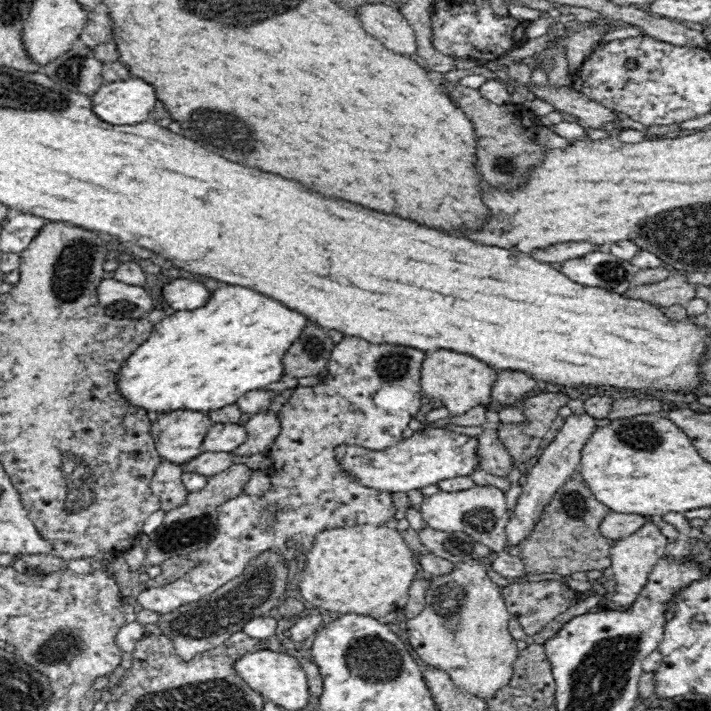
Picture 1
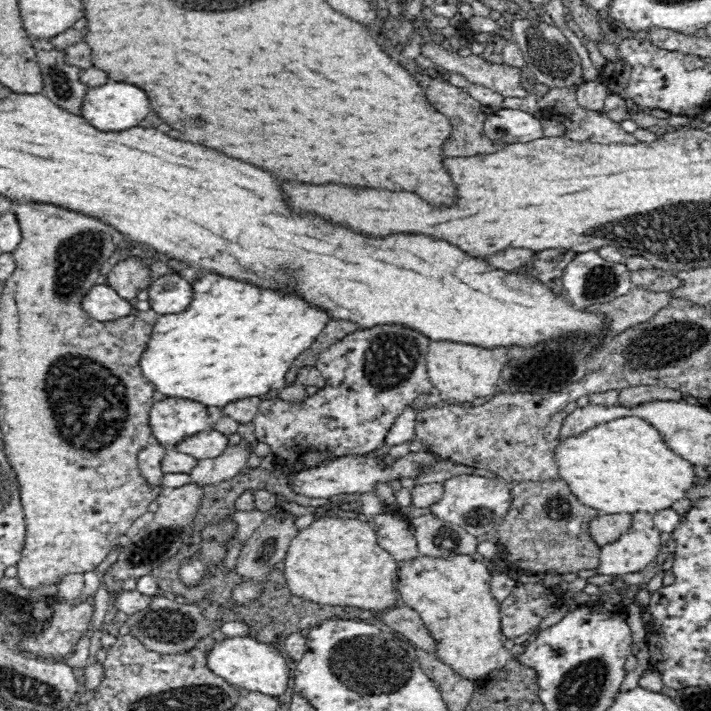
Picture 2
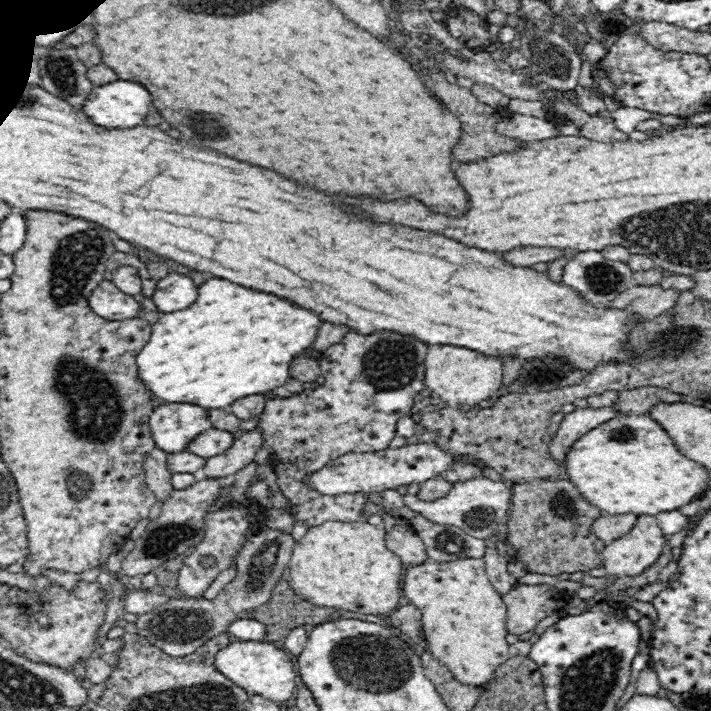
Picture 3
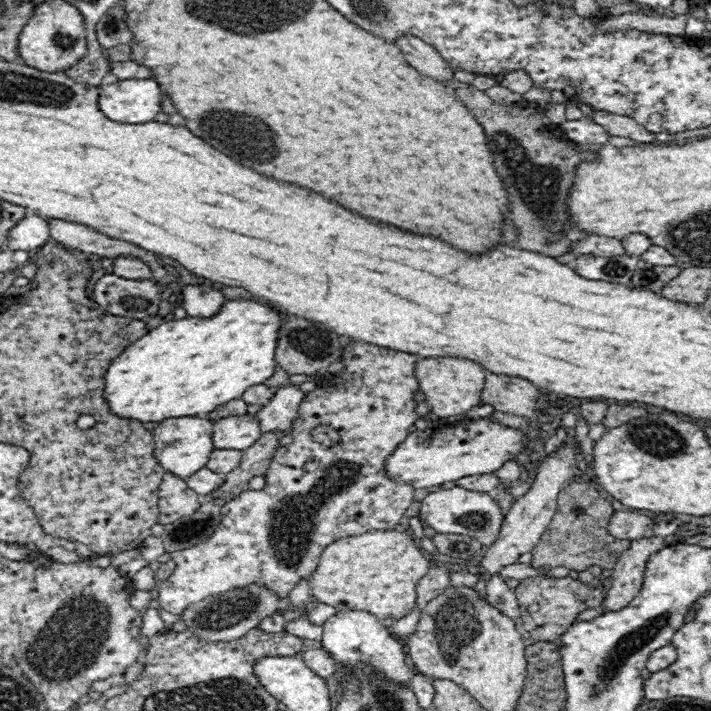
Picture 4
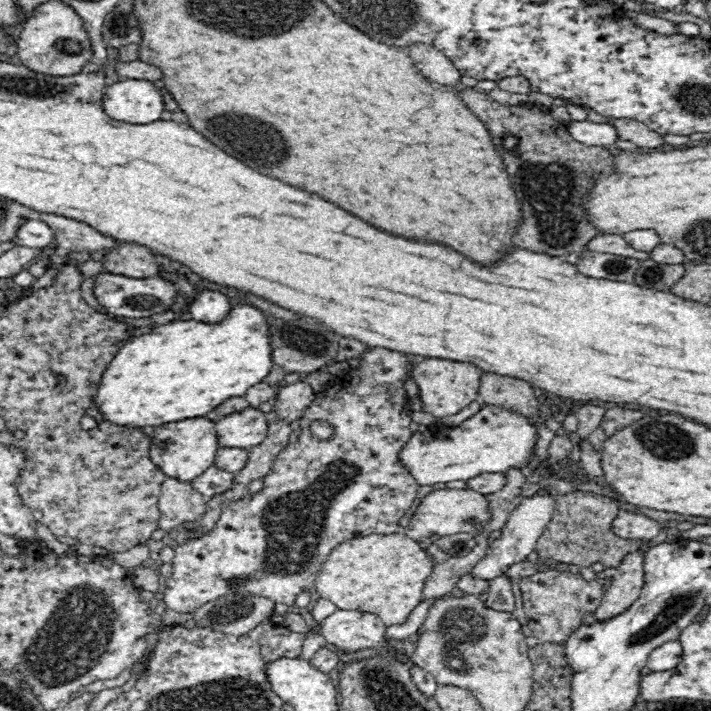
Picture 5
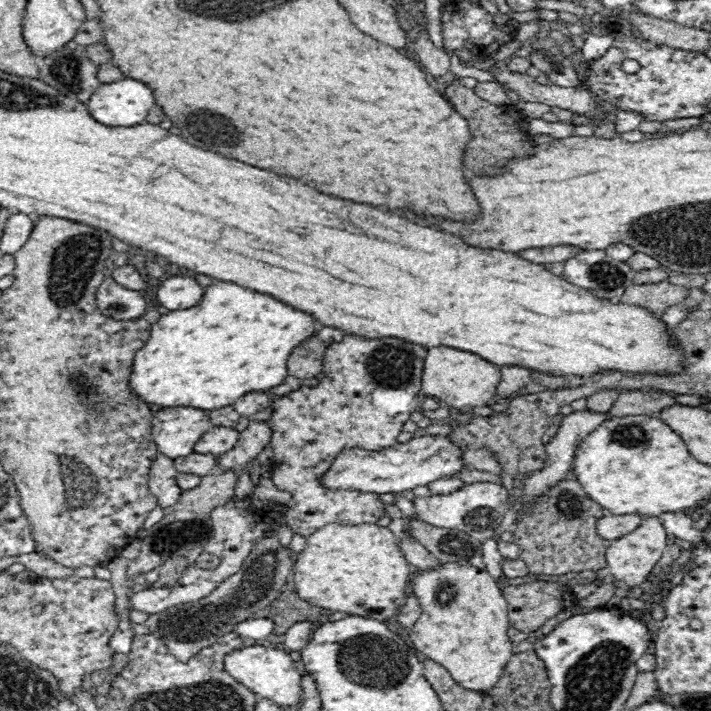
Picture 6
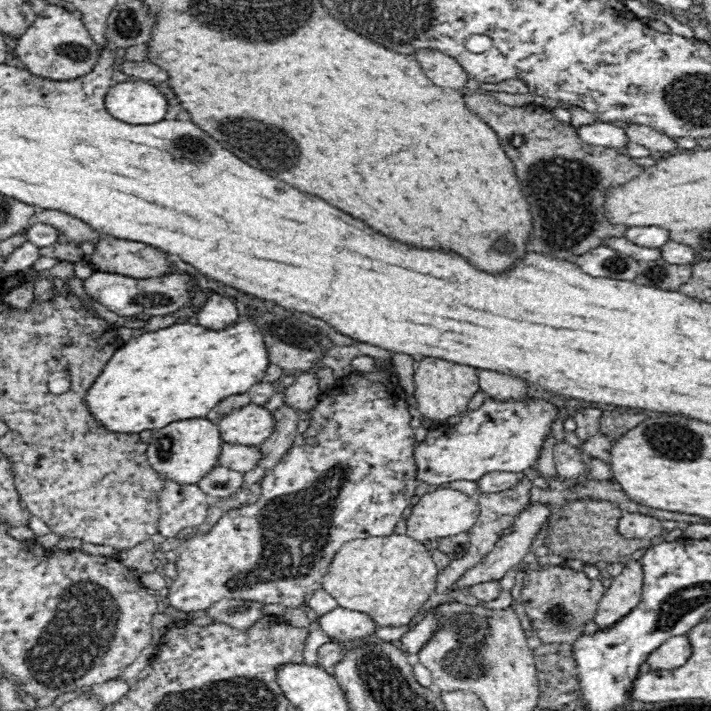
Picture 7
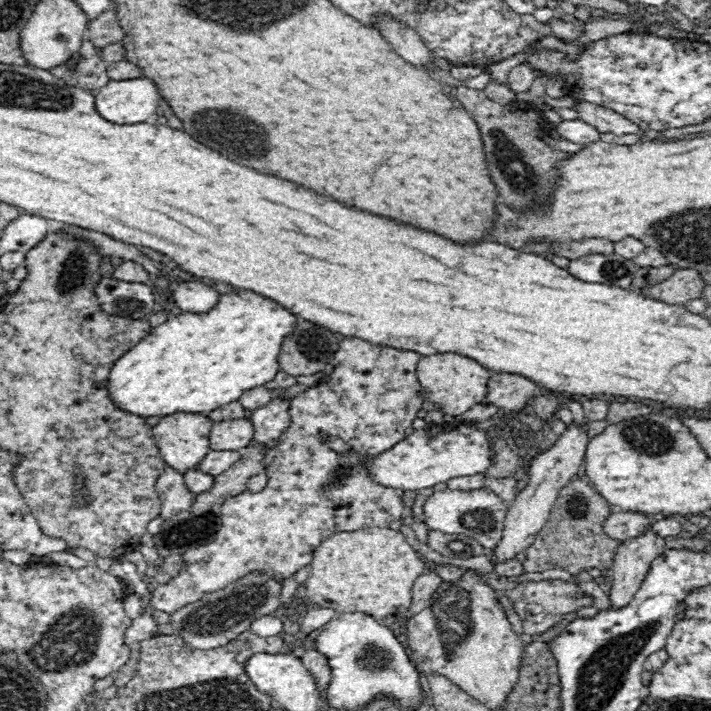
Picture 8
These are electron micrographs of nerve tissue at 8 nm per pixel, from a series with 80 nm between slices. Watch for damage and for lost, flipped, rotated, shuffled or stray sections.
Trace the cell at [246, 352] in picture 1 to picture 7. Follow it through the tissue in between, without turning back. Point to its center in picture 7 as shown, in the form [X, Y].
[178, 373]

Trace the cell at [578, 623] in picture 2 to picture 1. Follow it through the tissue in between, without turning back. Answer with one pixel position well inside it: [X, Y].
[596, 660]

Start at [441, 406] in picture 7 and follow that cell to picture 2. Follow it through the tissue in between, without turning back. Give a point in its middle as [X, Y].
[461, 373]

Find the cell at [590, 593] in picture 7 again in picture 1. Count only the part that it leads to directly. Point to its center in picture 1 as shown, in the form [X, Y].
[536, 604]

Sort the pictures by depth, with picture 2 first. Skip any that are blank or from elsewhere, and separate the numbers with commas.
2, 3, 6, 1, 8, 4, 5, 7

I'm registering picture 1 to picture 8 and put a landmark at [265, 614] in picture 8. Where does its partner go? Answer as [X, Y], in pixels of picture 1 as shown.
[265, 614]

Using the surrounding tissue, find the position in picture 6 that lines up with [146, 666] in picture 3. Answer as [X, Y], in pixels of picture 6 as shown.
[146, 666]

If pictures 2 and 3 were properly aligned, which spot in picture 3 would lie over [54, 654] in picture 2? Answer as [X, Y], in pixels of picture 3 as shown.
[54, 654]

